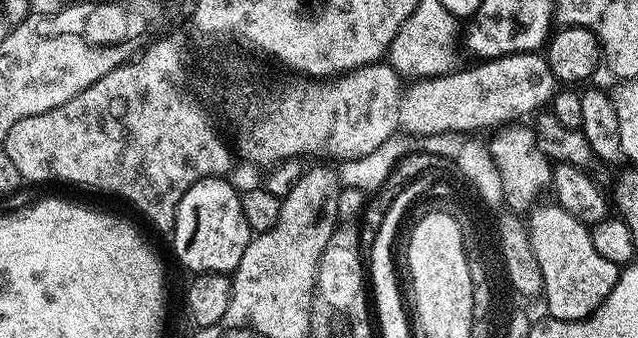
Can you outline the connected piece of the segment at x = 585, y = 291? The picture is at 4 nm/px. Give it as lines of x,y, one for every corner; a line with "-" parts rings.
548,202
548,281
542,293
542,300
548,303
547,315
554,320
585,320
614,290
620,274
614,262
606,262
594,250
589,225
566,214
559,204

